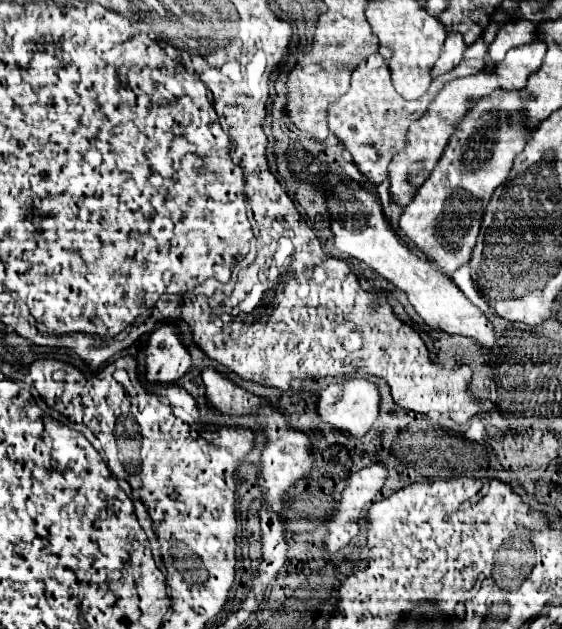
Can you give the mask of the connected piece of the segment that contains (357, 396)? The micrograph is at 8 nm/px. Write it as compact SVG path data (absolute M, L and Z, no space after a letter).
M356 378L338 380L336 384L330 384L326 390L318 394L316 402L316 412L320 414L322 422L348 438L362 438L372 428L378 410L380 410L378 388L370 380L356 380Z

